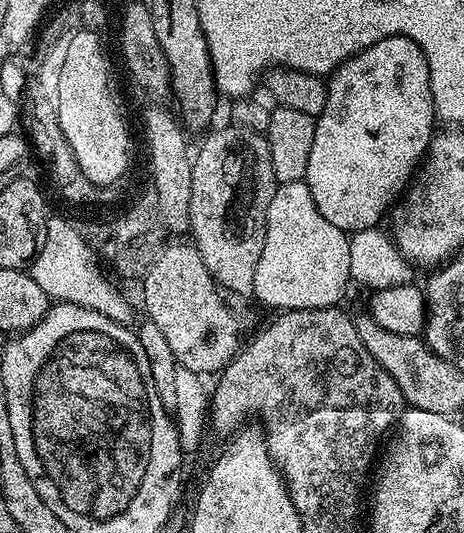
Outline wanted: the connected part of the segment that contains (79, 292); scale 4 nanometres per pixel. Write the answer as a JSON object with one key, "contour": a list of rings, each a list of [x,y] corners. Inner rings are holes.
{"contour":[[[56,215],[49,216],[46,237],[30,266],[35,283],[51,300],[88,307],[116,320],[116,313],[124,313],[120,307],[121,290],[106,280],[94,263],[96,264],[94,255],[82,239],[79,226],[74,221],[72,223]]]}

